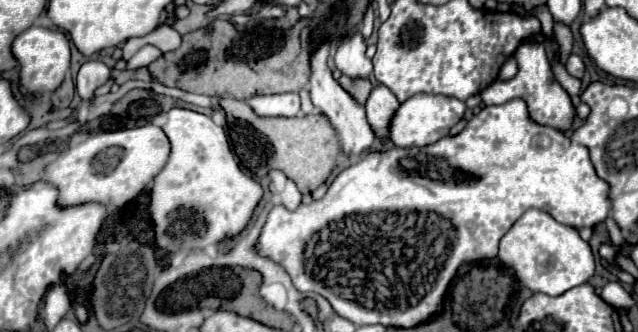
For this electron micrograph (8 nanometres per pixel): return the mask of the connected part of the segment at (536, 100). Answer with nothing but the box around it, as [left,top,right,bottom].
[480,39,574,129]

